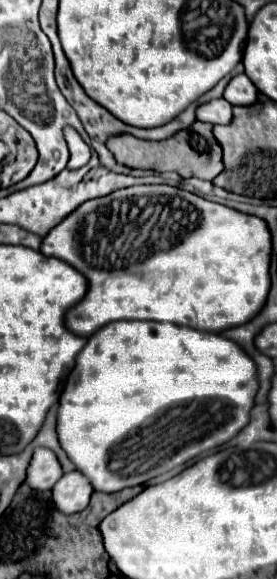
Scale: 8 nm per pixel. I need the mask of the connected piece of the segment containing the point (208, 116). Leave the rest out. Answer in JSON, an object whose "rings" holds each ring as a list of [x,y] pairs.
{"rings":[[[223,98],[211,100],[197,108],[197,118],[209,124],[229,124],[233,120],[233,106]]]}

